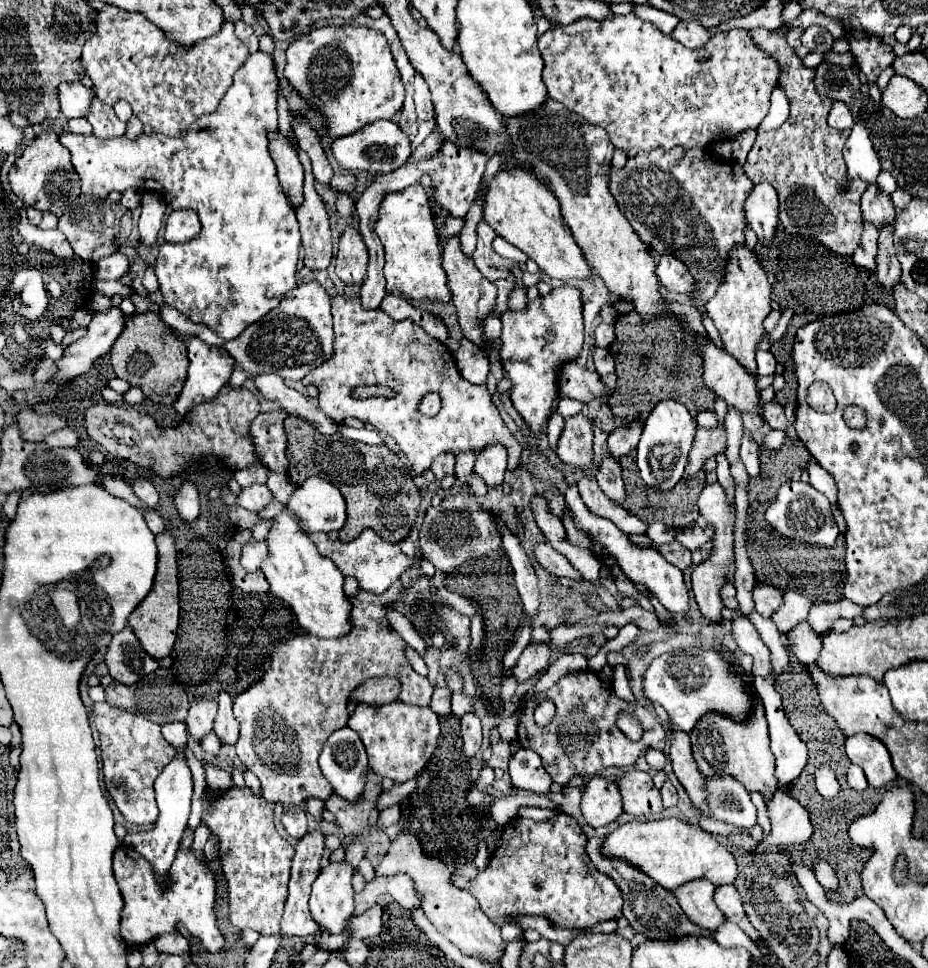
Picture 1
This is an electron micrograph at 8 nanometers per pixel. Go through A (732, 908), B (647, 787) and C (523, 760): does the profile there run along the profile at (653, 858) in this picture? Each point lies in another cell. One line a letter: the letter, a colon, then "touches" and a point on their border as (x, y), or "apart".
A: touches (723, 883)
B: touches (649, 817)
C: apart

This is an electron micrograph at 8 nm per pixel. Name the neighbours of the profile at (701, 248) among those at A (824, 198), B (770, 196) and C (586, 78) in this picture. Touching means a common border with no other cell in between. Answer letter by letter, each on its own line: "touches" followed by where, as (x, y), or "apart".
A: touches (747, 175)
B: touches (743, 204)
C: touches (669, 148)

